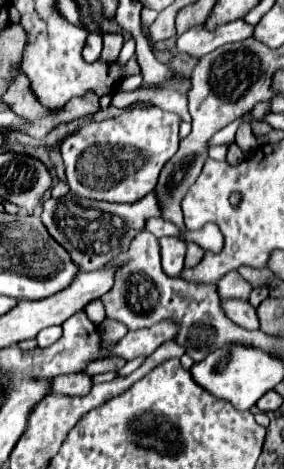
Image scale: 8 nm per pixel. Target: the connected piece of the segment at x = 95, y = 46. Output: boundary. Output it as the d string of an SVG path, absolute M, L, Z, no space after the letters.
M90 33L88 39L86 39L86 45L84 45L84 59L88 63L94 63L98 57L100 57L100 51L102 51L102 35L100 33Z

